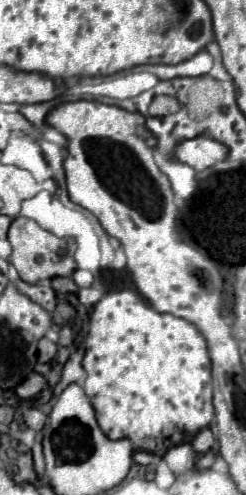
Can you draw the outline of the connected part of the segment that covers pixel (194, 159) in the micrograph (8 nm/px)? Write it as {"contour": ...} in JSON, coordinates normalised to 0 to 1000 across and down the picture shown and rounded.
{"contour":[[[801,273],[785,281],[744,281],[711,301],[703,301],[703,317],[728,329],[752,329],[768,337],[785,337],[801,349],[866,337],[890,325],[915,325],[931,313],[931,301],[833,273]]]}

